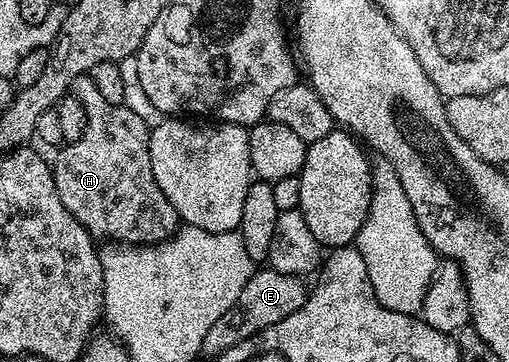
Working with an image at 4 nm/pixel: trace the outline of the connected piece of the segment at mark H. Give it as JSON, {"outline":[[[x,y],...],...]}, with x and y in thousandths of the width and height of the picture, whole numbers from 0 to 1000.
{"outline":[[[173,204],[147,215],[139,262],[147,271],[155,271],[155,282],[163,282],[163,304],[171,315],[171,348],[163,359],[163,370],[155,370],[151,387],[134,390],[134,395],[118,412],[122,420],[116,423],[106,442],[100,442],[104,528],[120,552],[120,564],[132,569],[138,599],[149,608],[153,622],[165,630],[169,644],[185,657],[208,652],[208,666],[257,677],[308,674],[314,663],[334,660],[352,627],[352,599],[348,583],[336,569],[336,558],[328,558],[328,536],[320,536],[320,525],[312,525],[312,503],[305,503],[305,481],[297,470],[297,414],[293,412],[295,345],[285,343],[281,326],[273,326],[273,315],[265,315],[255,298],[248,298],[244,287],[220,287],[218,282],[210,282],[210,271],[202,271],[202,260],[194,260],[194,246],[189,243],[187,227],[179,227],[179,215]]]}

